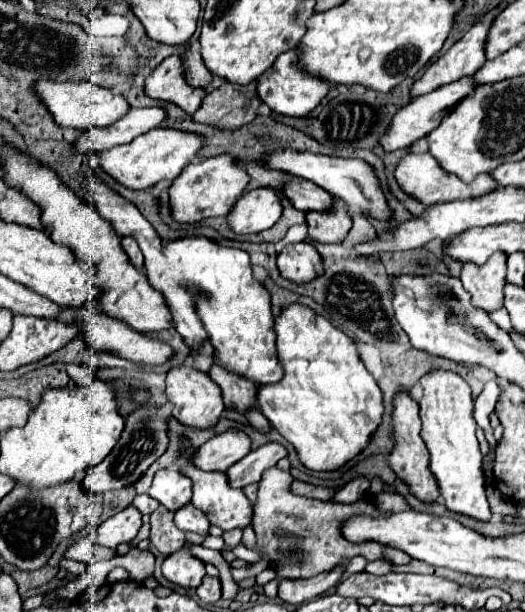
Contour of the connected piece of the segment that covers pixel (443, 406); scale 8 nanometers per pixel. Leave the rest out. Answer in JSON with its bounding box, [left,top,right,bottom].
[421,370,491,520]

